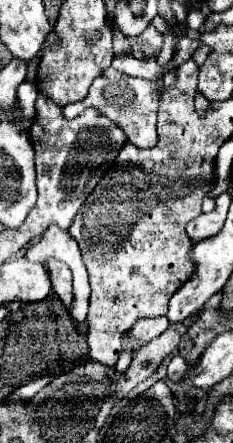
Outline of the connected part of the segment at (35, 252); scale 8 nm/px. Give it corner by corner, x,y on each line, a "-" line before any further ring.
49,226
45,236
27,248
25,258
29,262
45,262
45,260
61,260
65,262
73,276
75,276
75,302
73,302
73,320
83,322
87,316
87,304
89,304
89,280
87,280
87,268
81,260
81,252
77,242
69,236
69,232
63,232
59,226

